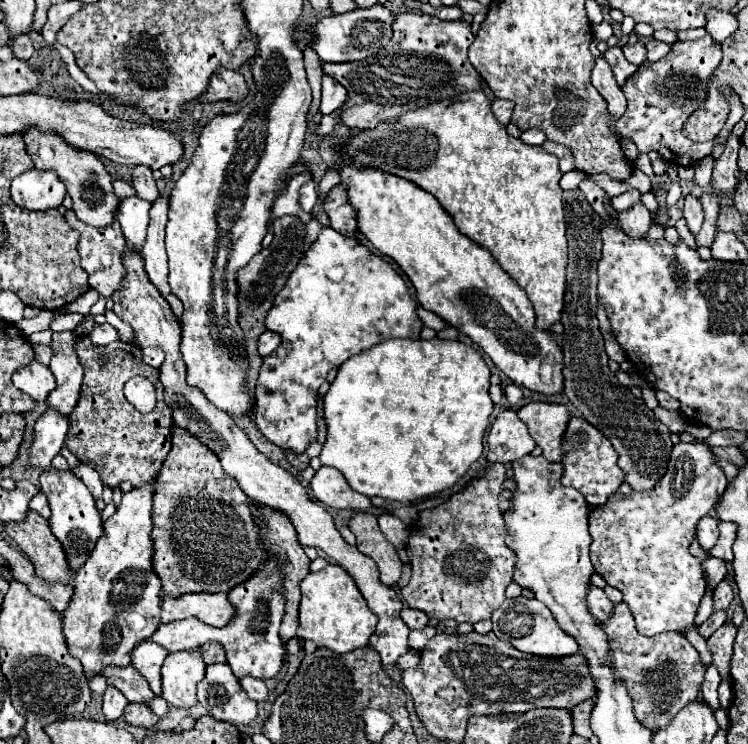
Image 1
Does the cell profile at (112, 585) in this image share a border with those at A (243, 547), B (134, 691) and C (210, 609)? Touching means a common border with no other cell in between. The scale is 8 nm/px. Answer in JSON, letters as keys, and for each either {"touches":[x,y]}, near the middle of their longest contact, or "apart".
{"A":{"touches":[152,543]},"B":{"touches":[116,665]},"C":{"touches":[160,611]}}

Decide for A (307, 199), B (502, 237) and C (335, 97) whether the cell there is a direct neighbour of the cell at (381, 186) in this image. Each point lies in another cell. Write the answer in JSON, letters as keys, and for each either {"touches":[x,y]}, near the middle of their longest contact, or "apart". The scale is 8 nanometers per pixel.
{"A":"apart","B":{"touches":[457,231]},"C":"apart"}

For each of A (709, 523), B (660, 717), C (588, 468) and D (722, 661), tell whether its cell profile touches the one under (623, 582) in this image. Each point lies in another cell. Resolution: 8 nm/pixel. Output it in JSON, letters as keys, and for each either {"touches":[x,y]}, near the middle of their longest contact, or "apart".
{"A":{"touches":[697,524]},"B":{"touches":[635,626]},"C":{"touches":[605,500]},"D":{"touches":[709,652]}}

